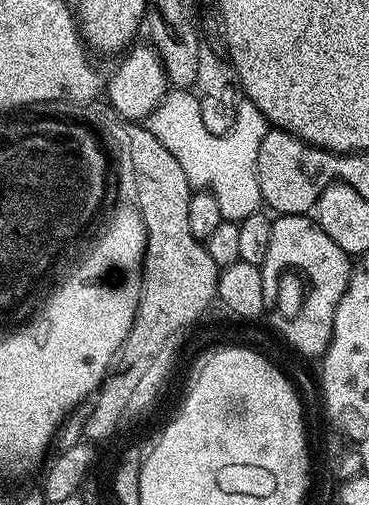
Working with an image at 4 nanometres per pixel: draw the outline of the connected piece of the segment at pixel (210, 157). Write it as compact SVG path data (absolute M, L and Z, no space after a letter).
M186 91L167 92L162 102L145 118L144 124L160 143L164 143L164 147L168 147L168 151L172 151L172 155L176 155L176 163L184 167L184 175L188 175L191 186L208 187L216 203L220 203L223 218L240 222L263 208L258 171L268 128L266 116L256 103L239 100L236 120L229 133L213 134L199 116L199 102L190 101L190 95Z

